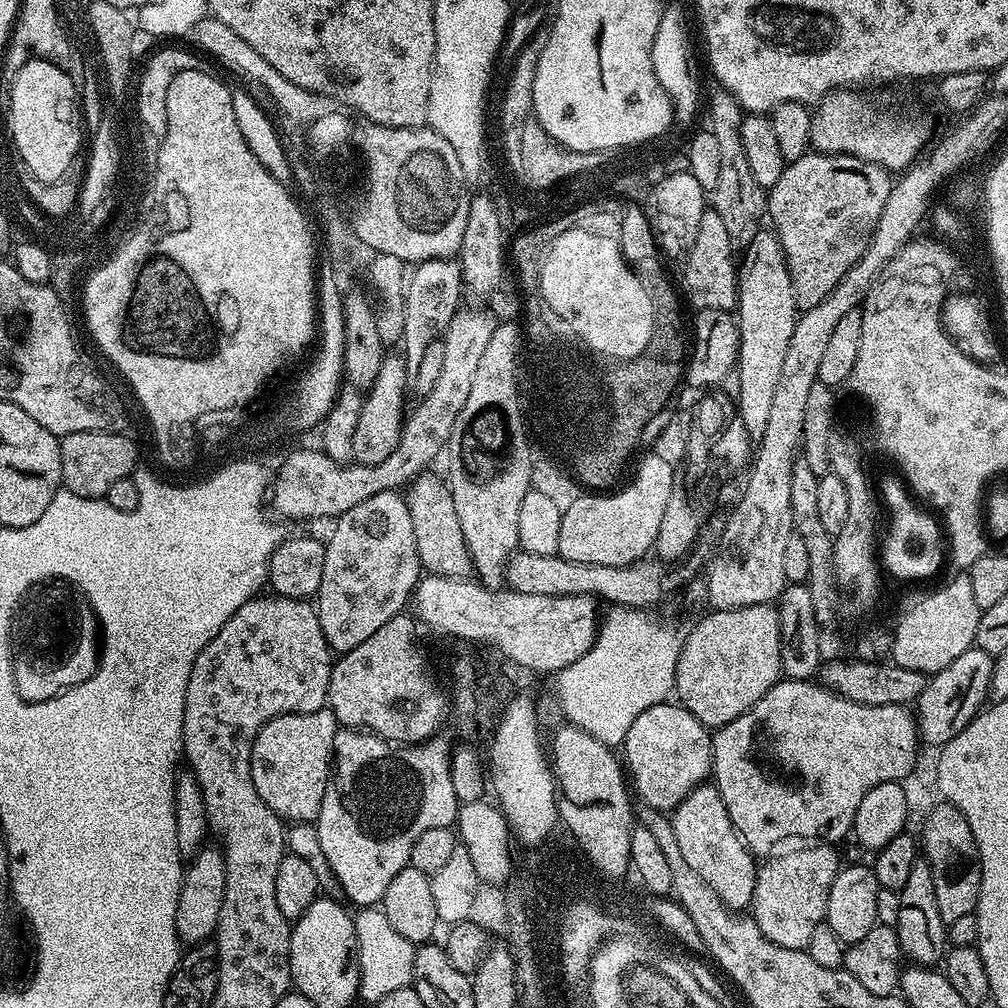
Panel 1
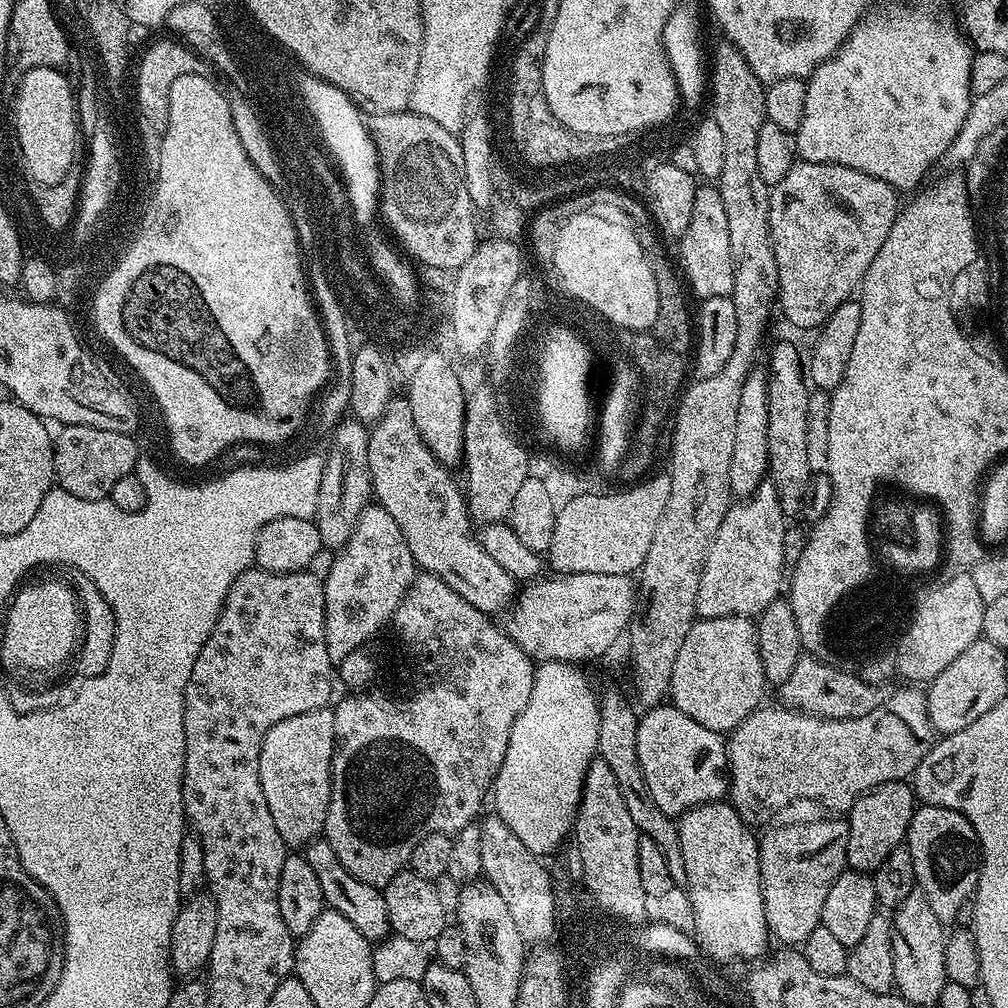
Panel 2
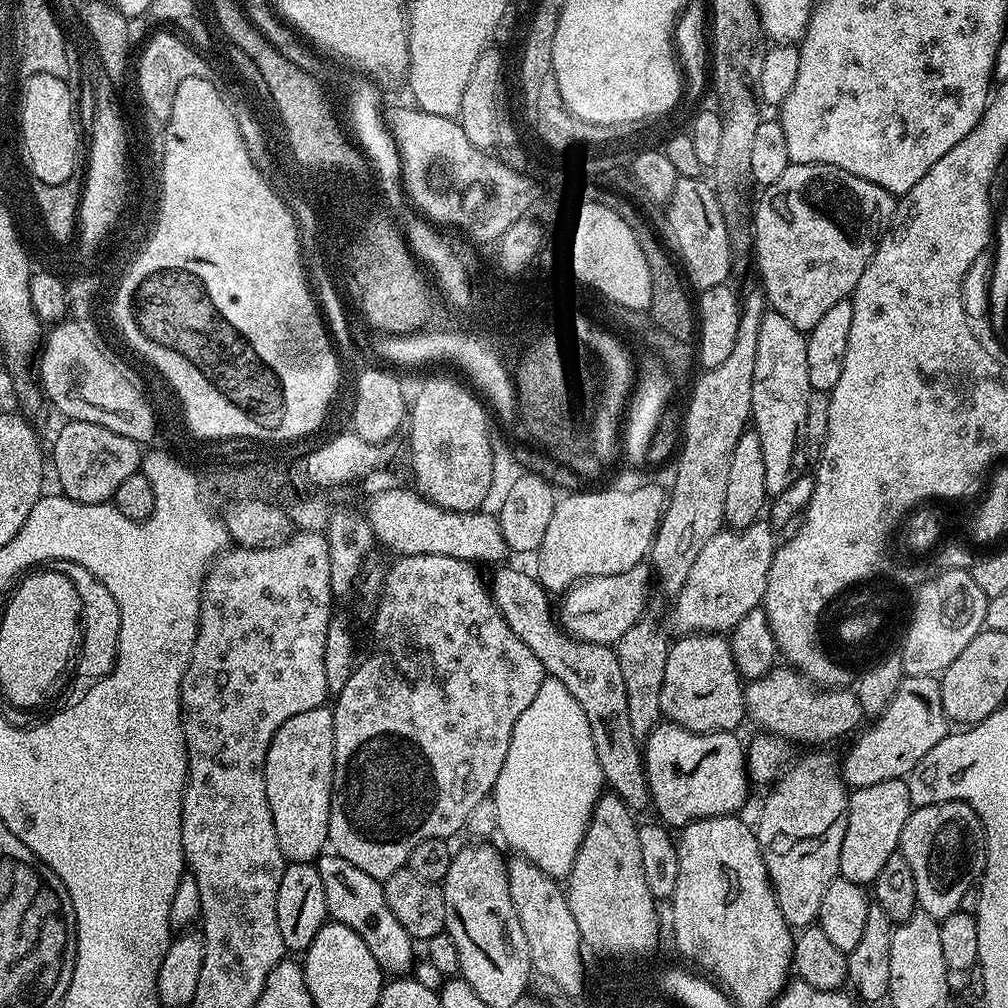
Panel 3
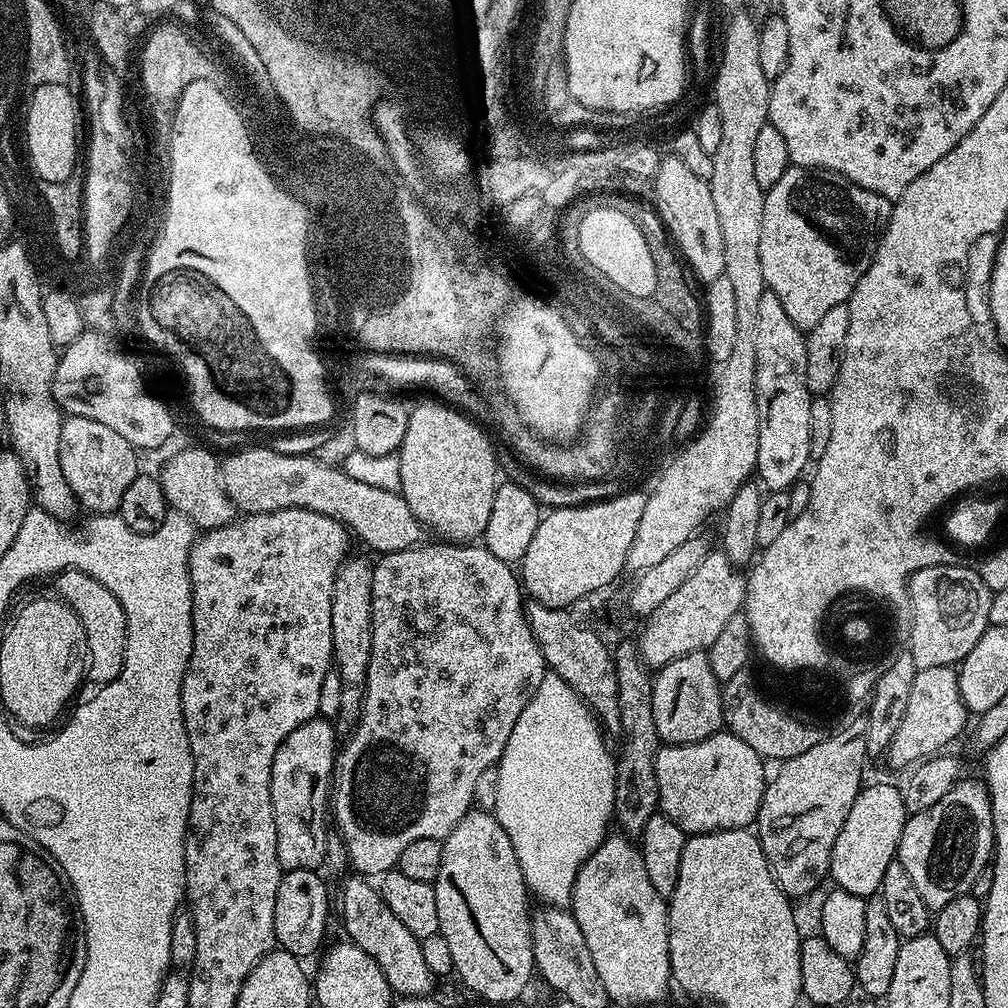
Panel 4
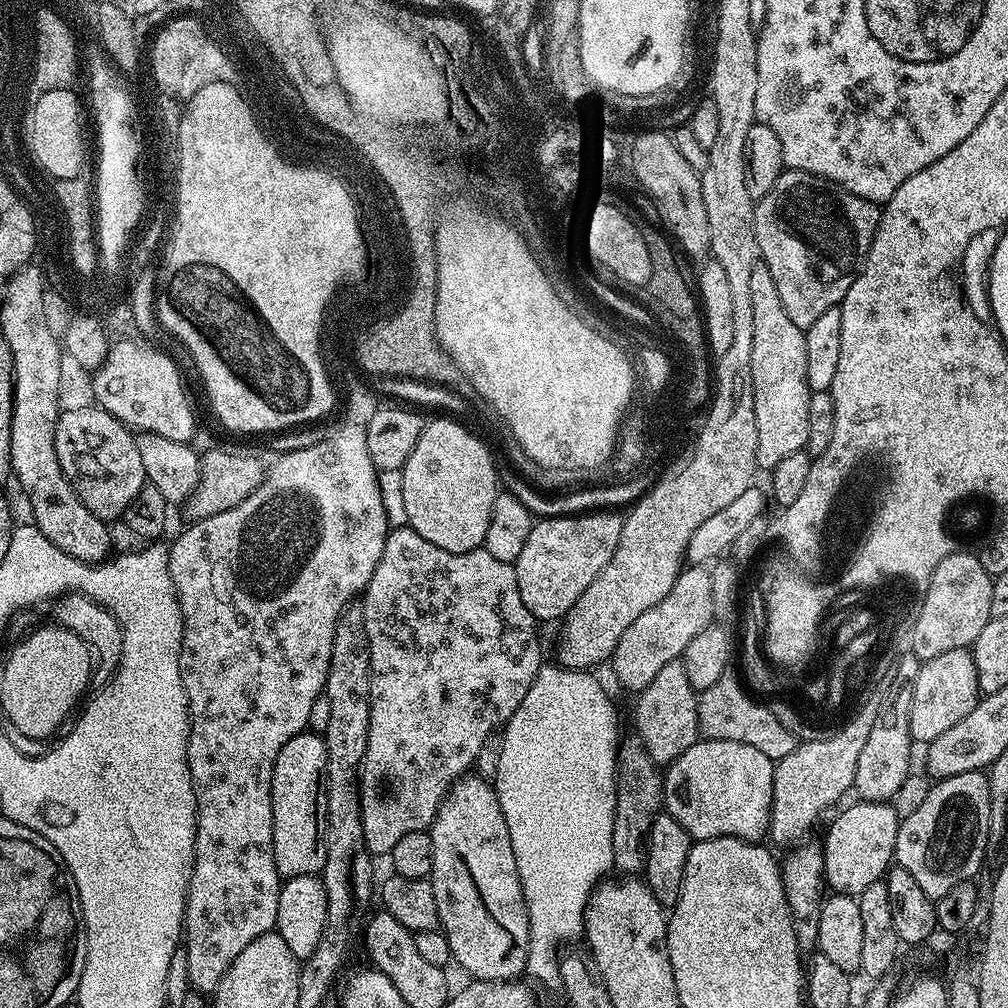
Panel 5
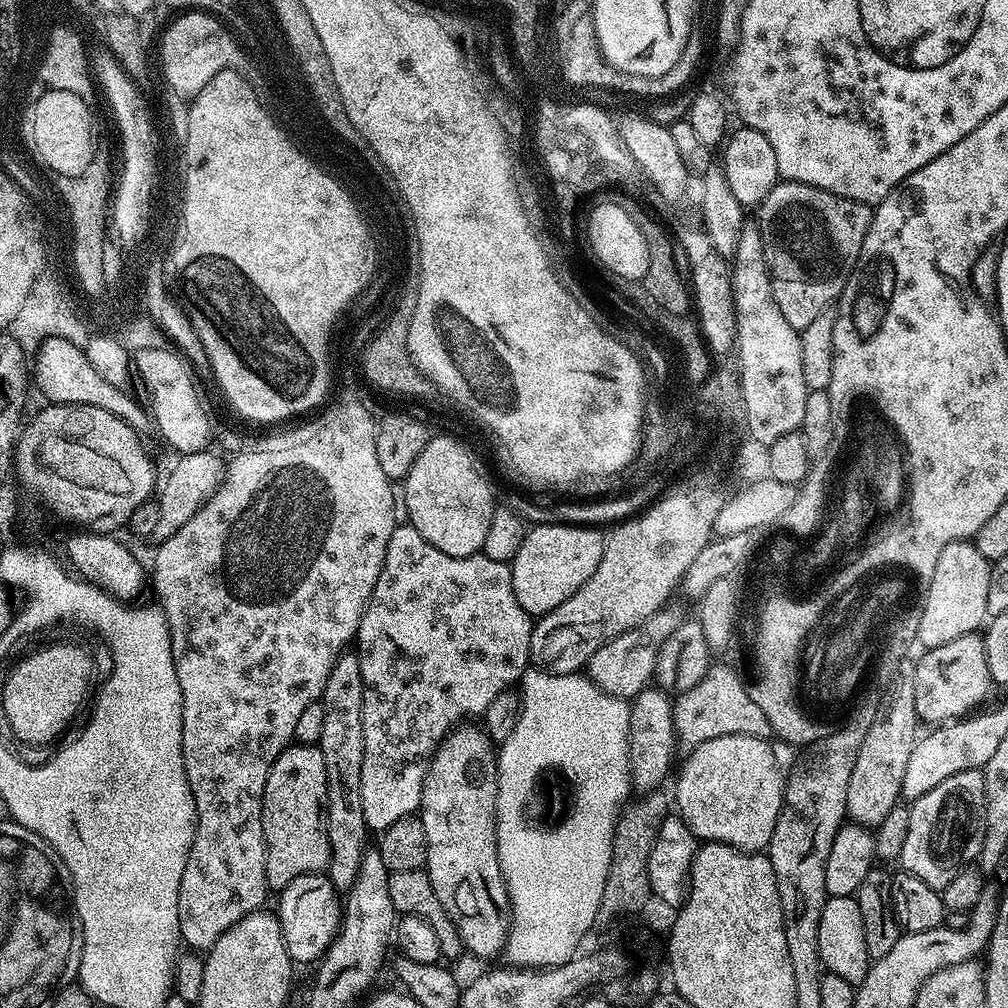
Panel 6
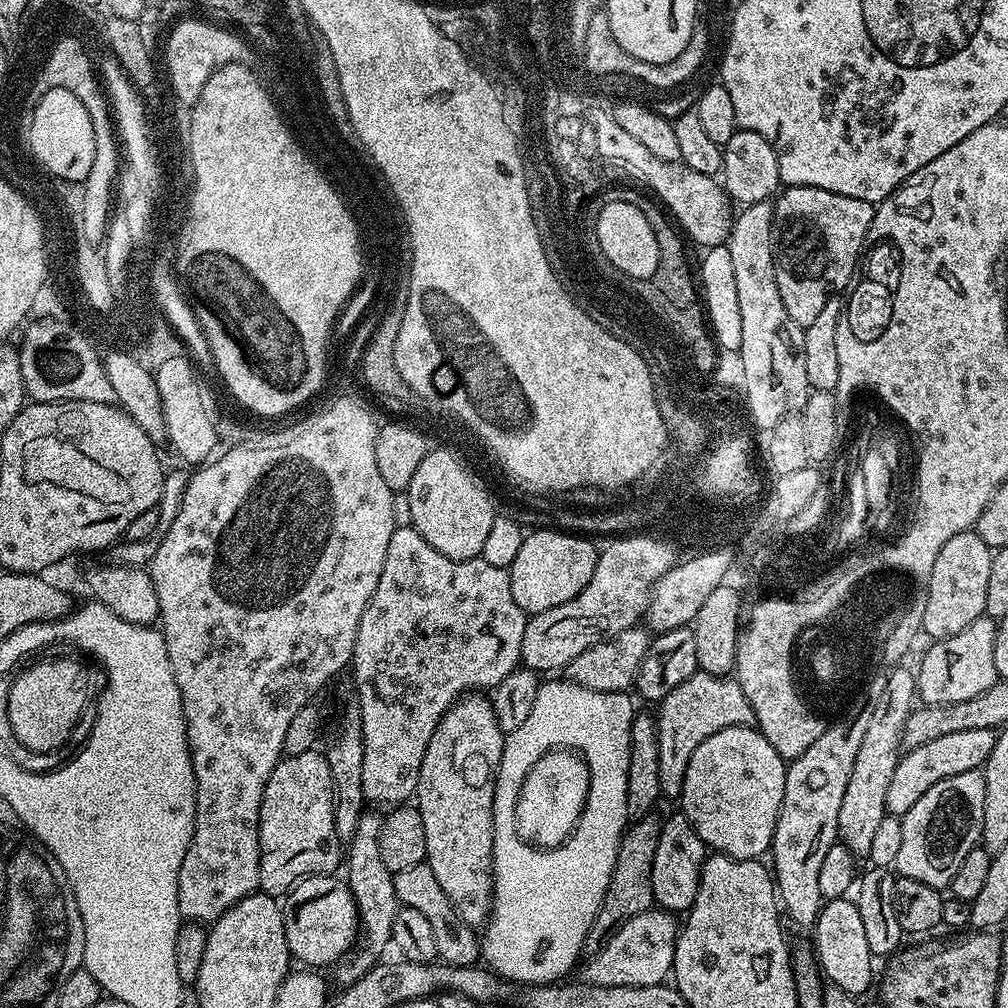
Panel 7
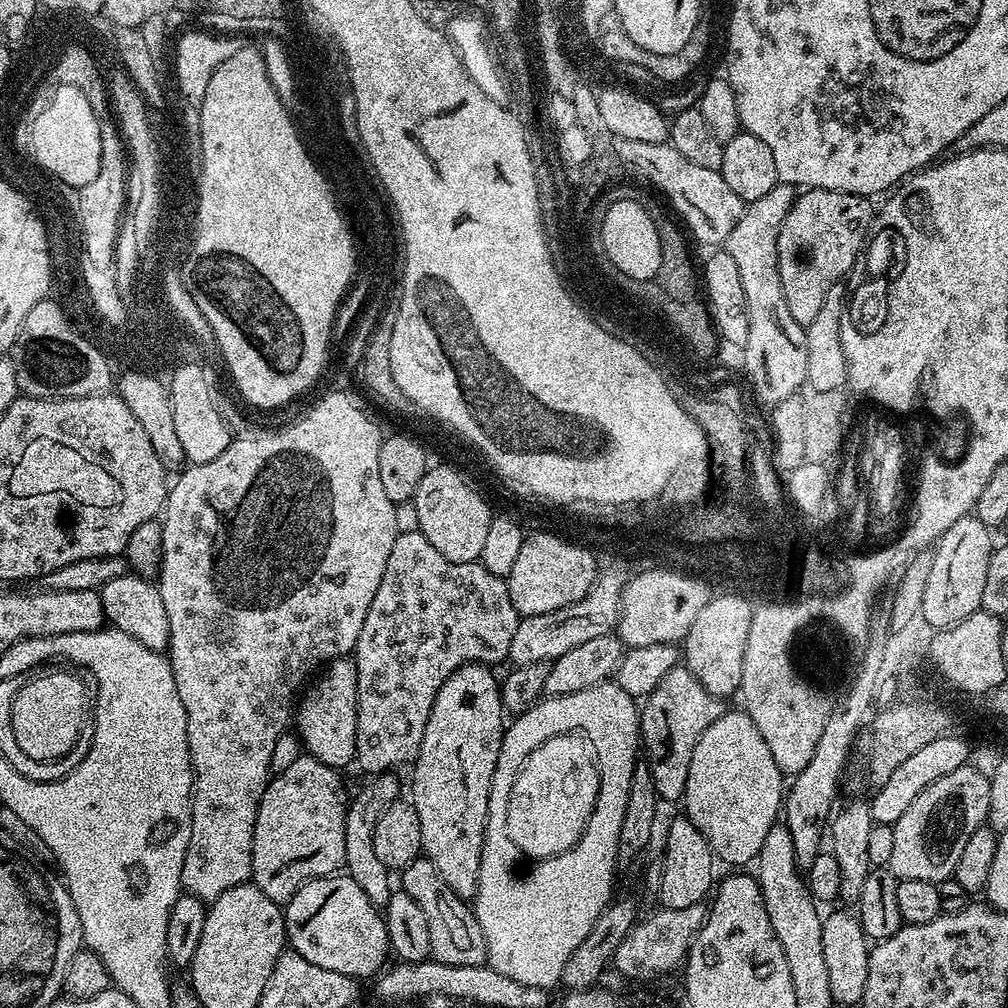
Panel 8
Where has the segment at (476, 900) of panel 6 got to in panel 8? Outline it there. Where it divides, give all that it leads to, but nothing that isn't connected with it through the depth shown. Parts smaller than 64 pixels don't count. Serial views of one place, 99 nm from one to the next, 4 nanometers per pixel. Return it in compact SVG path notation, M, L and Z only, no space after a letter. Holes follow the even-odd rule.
M464 664L438 690L430 718L426 722L420 753L411 765L412 796L410 802L416 808L418 822L422 826L422 852L436 867L438 874L460 897L468 902L476 895L478 870L482 862L482 846L486 830L486 814L490 798L490 782L494 778L494 766L498 762L498 750L506 727L504 703L500 697L501 681L486 664Z

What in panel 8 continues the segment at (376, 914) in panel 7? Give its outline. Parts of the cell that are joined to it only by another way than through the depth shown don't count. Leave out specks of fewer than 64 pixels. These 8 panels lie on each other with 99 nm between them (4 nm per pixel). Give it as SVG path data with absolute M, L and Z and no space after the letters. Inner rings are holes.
M380 774L372 780L356 797L351 797L346 814L346 854L344 855L344 868L346 874L358 886L362 886L362 894L370 898L370 902L377 906L384 906L388 899L392 897L394 884L388 881L390 869L378 859L378 854L374 854L374 826L378 826L378 818L392 804L397 803L400 792L400 784L388 774Z

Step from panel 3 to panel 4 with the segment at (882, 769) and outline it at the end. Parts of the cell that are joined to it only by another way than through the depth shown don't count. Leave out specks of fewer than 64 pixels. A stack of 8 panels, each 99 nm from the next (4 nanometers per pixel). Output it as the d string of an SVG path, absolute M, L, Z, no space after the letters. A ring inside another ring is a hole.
M930 666L917 671L914 686L910 686L910 698L906 702L906 714L902 714L902 722L898 722L898 730L894 730L892 740L888 743L886 757L892 768L904 768L907 764L919 765L920 761L928 759L945 751L944 748L964 728L964 723L970 719L970 713L965 708L958 690L957 669L946 666Z

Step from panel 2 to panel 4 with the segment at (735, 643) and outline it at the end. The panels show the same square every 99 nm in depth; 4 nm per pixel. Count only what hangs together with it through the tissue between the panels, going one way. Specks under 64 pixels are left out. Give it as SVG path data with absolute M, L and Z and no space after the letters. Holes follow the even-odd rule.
M703 651L691 652L655 673L652 682L652 709L654 710L654 726L658 726L658 734L664 744L693 744L699 740L710 738L724 728L724 711L722 710L721 681L717 680L714 670L710 670L710 662Z

